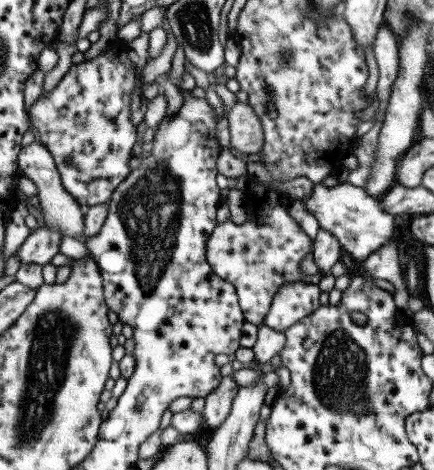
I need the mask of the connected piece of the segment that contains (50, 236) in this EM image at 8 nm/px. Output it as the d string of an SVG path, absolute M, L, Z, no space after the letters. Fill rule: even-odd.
M42 227L32 229L16 250L18 262L22 264L36 264L40 267L50 263L54 255L58 254L58 244L62 235L57 229Z

